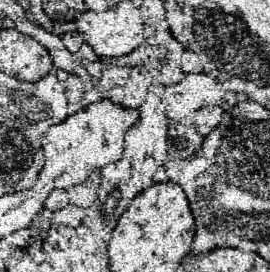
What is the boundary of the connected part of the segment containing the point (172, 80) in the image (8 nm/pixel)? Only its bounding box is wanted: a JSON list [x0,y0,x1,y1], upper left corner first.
[160,60,184,86]

